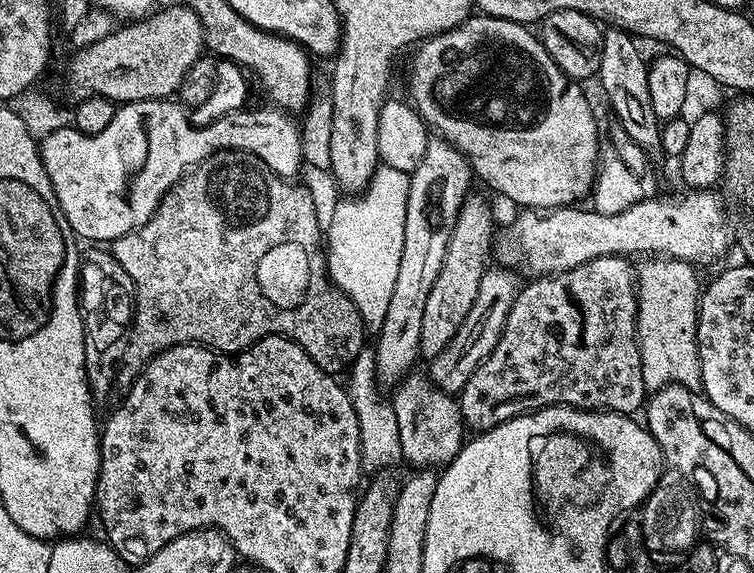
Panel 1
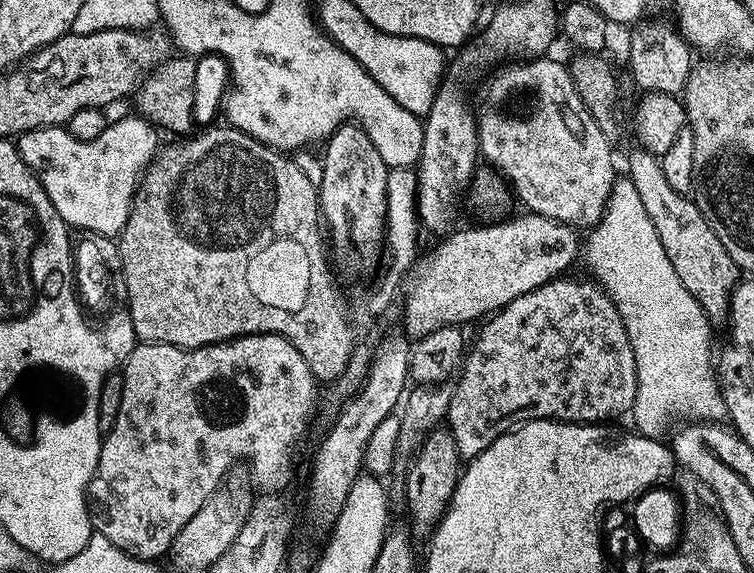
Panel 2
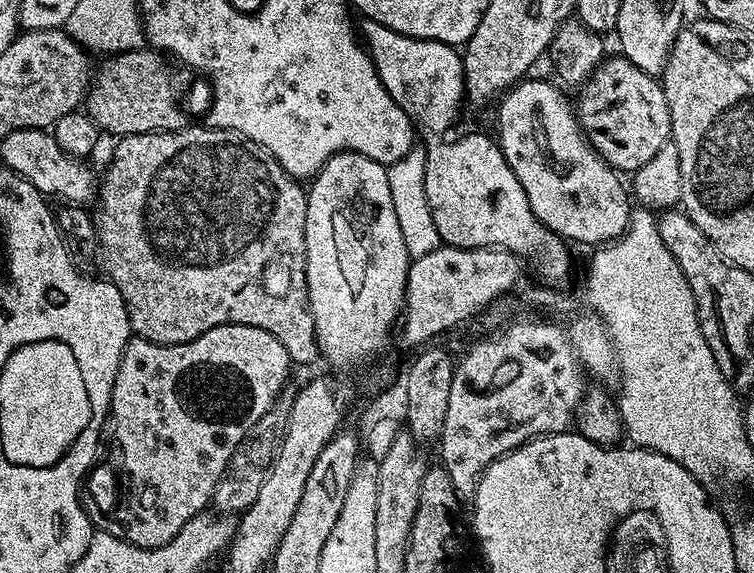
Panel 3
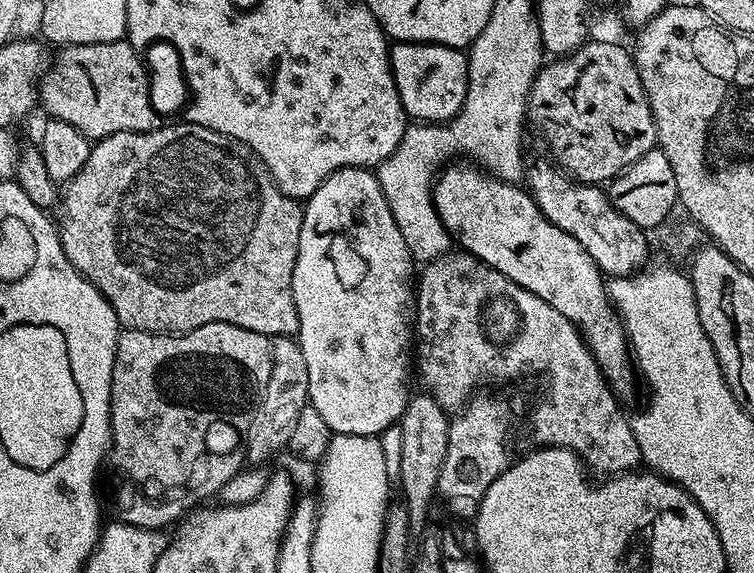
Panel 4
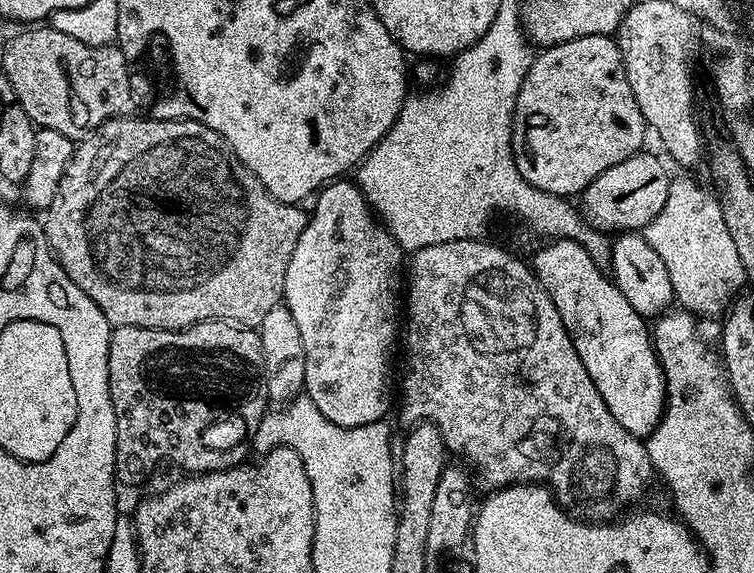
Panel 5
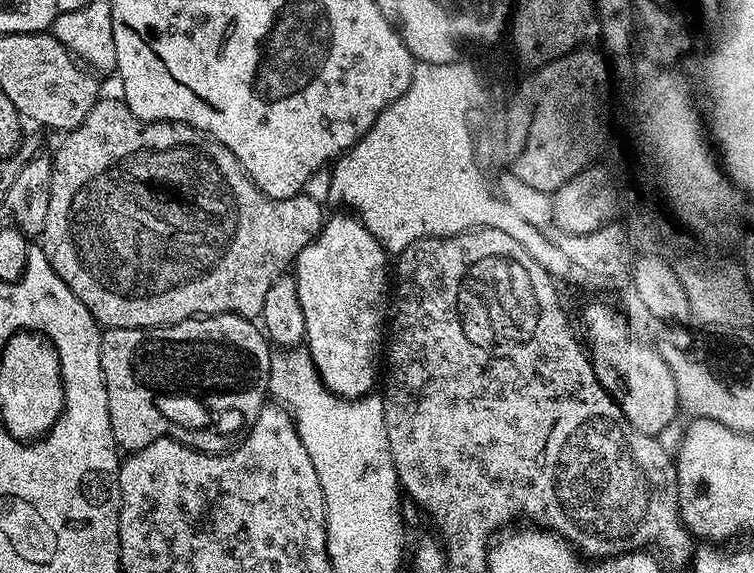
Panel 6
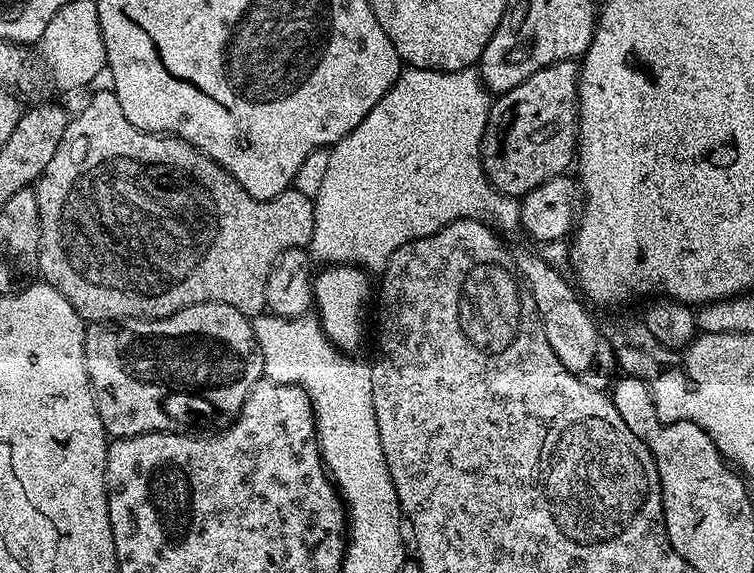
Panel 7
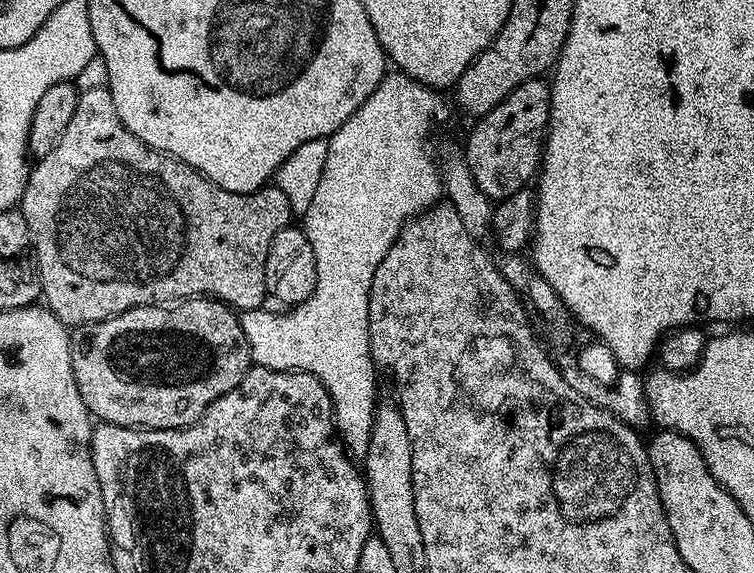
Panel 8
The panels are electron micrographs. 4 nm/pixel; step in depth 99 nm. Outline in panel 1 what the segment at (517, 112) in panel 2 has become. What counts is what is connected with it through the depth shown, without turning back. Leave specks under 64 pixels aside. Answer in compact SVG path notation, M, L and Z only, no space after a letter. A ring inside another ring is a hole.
M473 14L468 19L463 20L448 32L443 32L437 36L429 36L415 49L412 56L412 69L408 72L408 96L416 113L424 119L429 129L438 131L439 139L447 140L455 148L459 148L460 153L467 158L473 173L480 176L496 192L501 192L508 200L513 200L524 210L551 210L553 208L567 208L591 193L598 171L598 161L601 159L600 136L596 133L596 116L592 113L592 108L588 105L588 96L583 92L581 85L575 80L571 80L546 54L542 46L539 35L535 31L529 30L525 25L518 22L510 22L506 18L494 18L483 14Z

